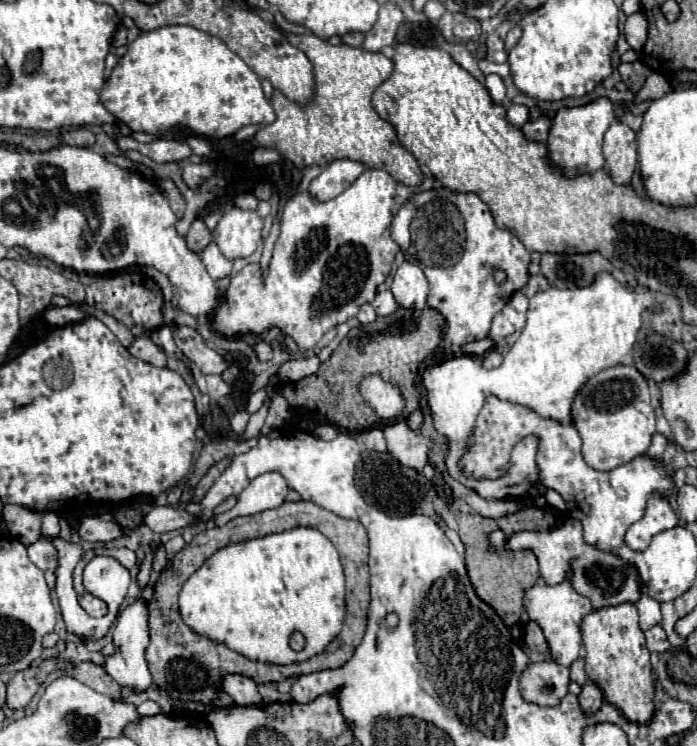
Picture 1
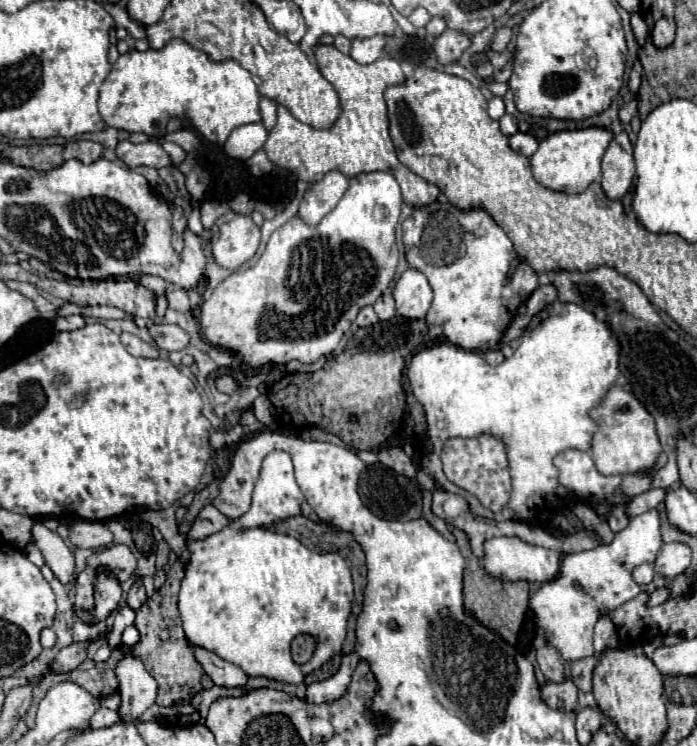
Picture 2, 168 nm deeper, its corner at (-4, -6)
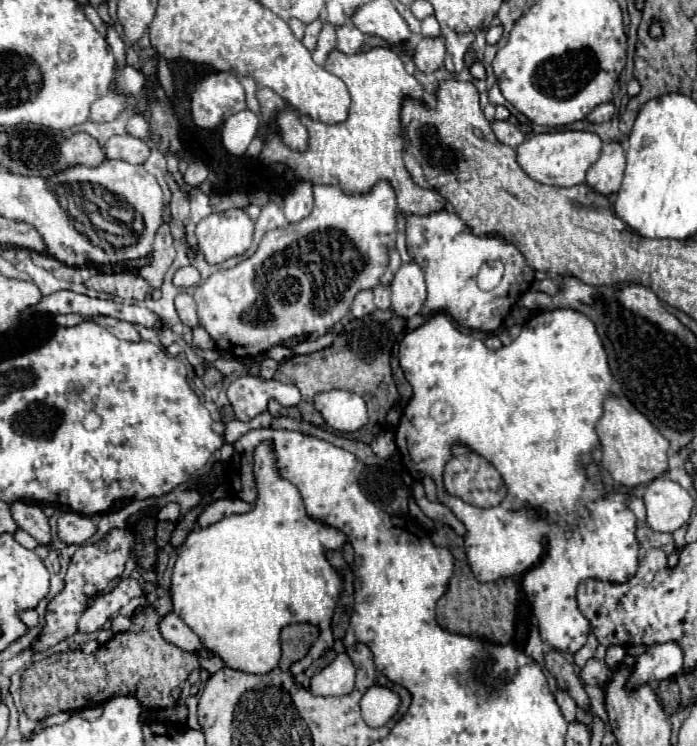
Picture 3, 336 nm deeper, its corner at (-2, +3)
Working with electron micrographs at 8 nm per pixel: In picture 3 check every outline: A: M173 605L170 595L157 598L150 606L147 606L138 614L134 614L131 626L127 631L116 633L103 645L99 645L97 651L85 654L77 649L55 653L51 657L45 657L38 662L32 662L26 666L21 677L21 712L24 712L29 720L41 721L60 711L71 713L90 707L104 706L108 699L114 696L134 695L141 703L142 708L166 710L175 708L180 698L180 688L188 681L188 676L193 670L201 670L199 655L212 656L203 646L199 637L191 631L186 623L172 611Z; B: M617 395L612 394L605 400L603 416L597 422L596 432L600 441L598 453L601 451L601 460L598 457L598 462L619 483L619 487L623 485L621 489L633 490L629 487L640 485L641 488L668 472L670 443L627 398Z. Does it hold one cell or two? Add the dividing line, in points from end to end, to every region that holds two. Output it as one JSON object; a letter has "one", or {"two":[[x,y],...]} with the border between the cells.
{"A":{"two":[[171,611],[167,612],[158,621],[160,634],[176,646],[195,652],[198,655]]},"B":"one"}

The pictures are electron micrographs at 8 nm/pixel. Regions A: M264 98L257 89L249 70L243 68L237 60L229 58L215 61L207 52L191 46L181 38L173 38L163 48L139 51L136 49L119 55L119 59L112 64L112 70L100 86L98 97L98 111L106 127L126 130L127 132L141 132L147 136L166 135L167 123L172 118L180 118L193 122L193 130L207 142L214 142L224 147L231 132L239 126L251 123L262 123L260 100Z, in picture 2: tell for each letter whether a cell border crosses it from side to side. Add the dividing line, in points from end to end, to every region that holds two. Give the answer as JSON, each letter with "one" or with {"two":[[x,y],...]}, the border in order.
{"A":"one"}

